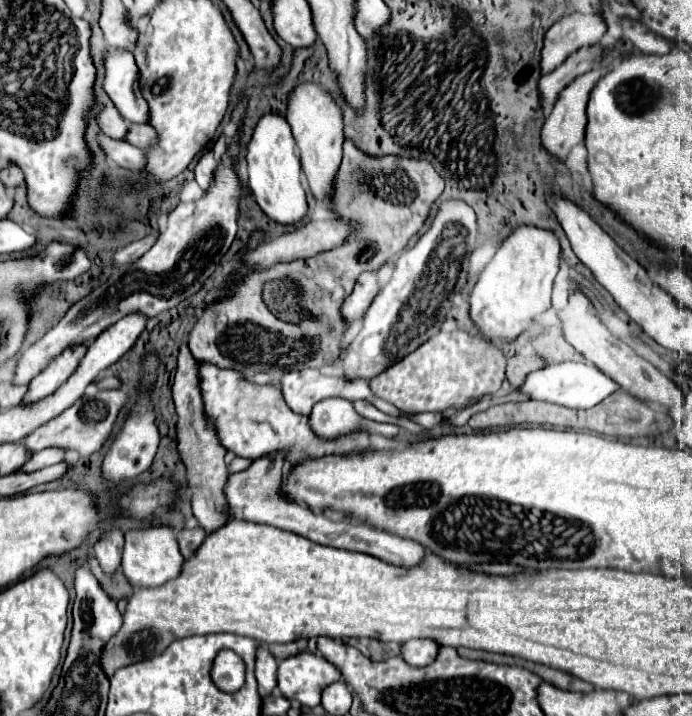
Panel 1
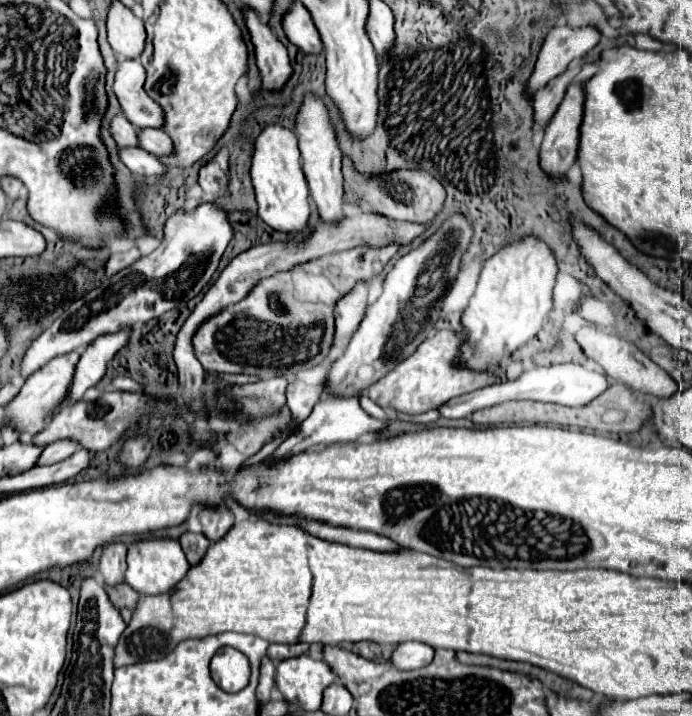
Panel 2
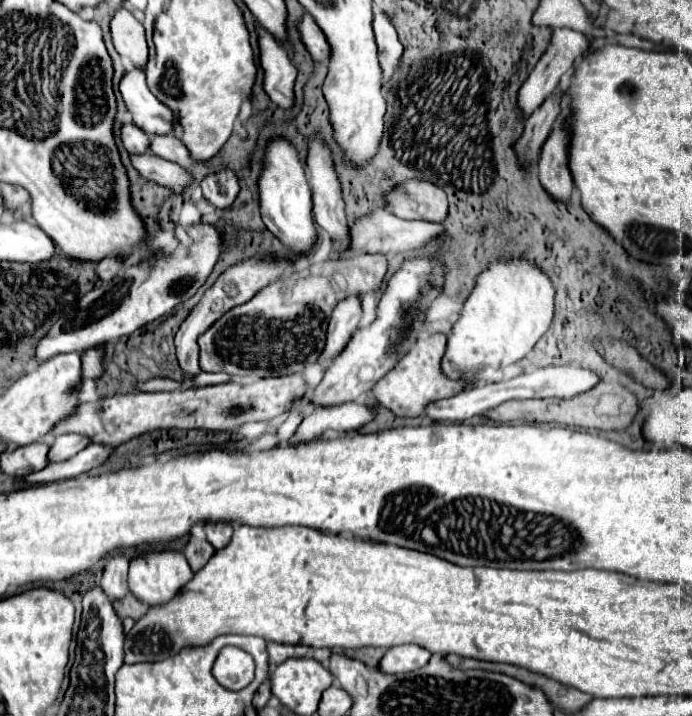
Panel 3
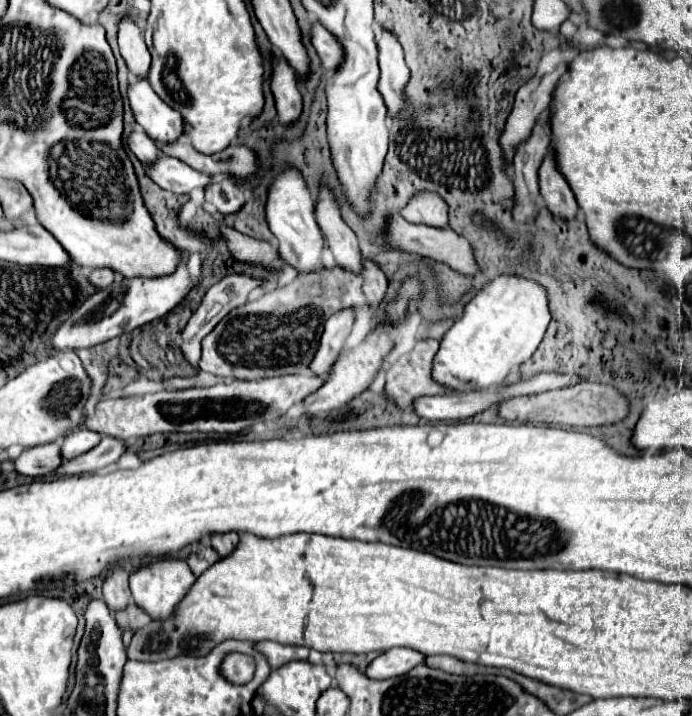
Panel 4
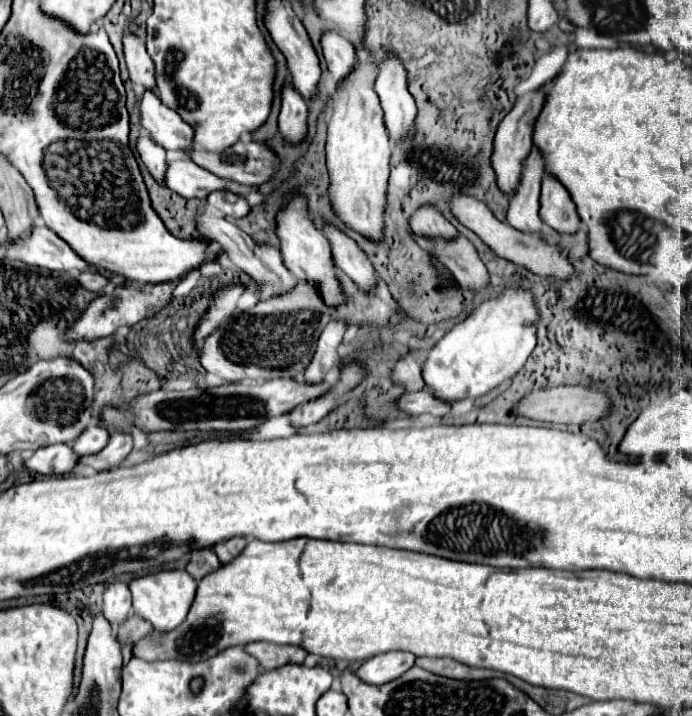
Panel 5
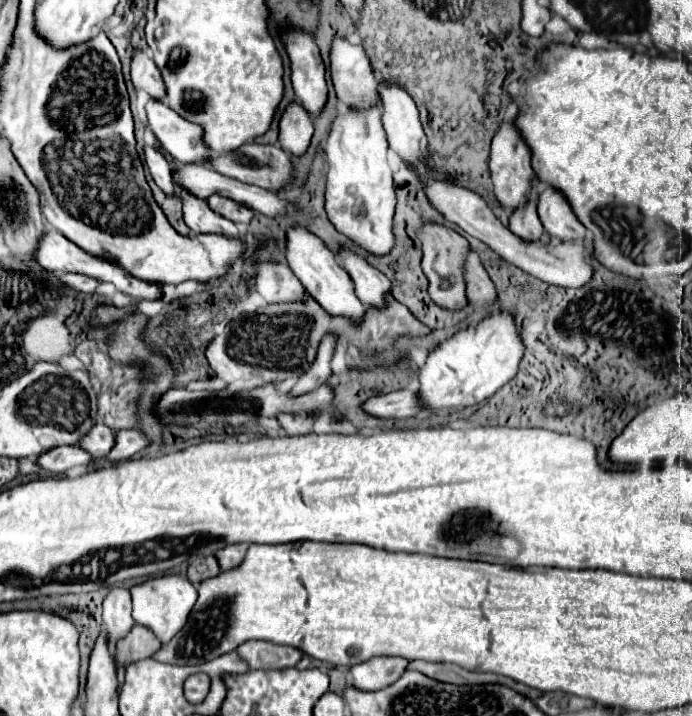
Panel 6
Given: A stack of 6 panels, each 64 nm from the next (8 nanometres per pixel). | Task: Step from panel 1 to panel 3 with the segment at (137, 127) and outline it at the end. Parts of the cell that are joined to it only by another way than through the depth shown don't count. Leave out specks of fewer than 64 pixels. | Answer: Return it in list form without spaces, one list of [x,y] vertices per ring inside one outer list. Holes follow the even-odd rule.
[[[174,134],[152,136],[150,138],[150,150],[152,150],[152,154],[166,158],[166,160],[174,160],[176,164],[180,164],[184,168],[192,168],[192,166],[200,164],[200,162],[192,160],[188,148],[184,148],[184,144]]]

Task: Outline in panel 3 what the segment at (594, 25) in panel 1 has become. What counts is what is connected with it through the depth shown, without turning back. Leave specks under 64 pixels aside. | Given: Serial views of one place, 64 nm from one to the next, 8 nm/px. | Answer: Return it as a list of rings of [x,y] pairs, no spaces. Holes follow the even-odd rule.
[[[556,28],[552,32],[552,42],[550,48],[546,50],[546,54],[540,58],[540,62],[536,64],[534,72],[528,76],[528,80],[522,84],[520,92],[518,92],[518,108],[526,120],[526,116],[532,116],[532,112],[542,106],[546,102],[546,98],[558,88],[558,82],[562,78],[564,72],[568,72],[574,64],[574,60],[578,56],[582,56],[582,52],[588,48],[588,40],[584,38],[582,32],[576,32],[572,28]]]

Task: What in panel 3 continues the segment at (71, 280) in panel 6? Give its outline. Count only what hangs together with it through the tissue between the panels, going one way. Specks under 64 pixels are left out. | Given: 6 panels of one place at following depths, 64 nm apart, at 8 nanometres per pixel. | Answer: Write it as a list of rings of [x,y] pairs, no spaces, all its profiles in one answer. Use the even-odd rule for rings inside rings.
[[[106,258],[106,260],[102,260],[102,262],[98,264],[96,276],[98,276],[100,280],[112,280],[112,278],[118,274],[120,268],[122,268],[122,264],[120,264],[118,258]]]

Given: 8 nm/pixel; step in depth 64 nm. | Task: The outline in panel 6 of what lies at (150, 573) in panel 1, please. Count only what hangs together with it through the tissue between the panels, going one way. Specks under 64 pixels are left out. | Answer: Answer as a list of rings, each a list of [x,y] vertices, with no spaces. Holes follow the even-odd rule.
[[[160,576],[138,584],[130,590],[132,594],[132,618],[136,624],[146,626],[156,634],[160,644],[168,644],[176,632],[180,632],[188,620],[188,614],[196,602],[196,588],[186,576]]]

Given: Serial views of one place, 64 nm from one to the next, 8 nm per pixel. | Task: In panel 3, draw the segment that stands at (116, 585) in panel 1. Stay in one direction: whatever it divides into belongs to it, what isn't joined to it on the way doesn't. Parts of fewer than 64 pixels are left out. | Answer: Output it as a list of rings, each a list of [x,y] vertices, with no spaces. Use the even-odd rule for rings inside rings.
[[[128,594],[124,600],[114,602],[114,610],[116,614],[124,620],[124,618],[132,618],[132,620],[140,620],[140,616],[144,616],[144,612],[148,610],[148,606],[140,600],[136,600],[132,594]]]

